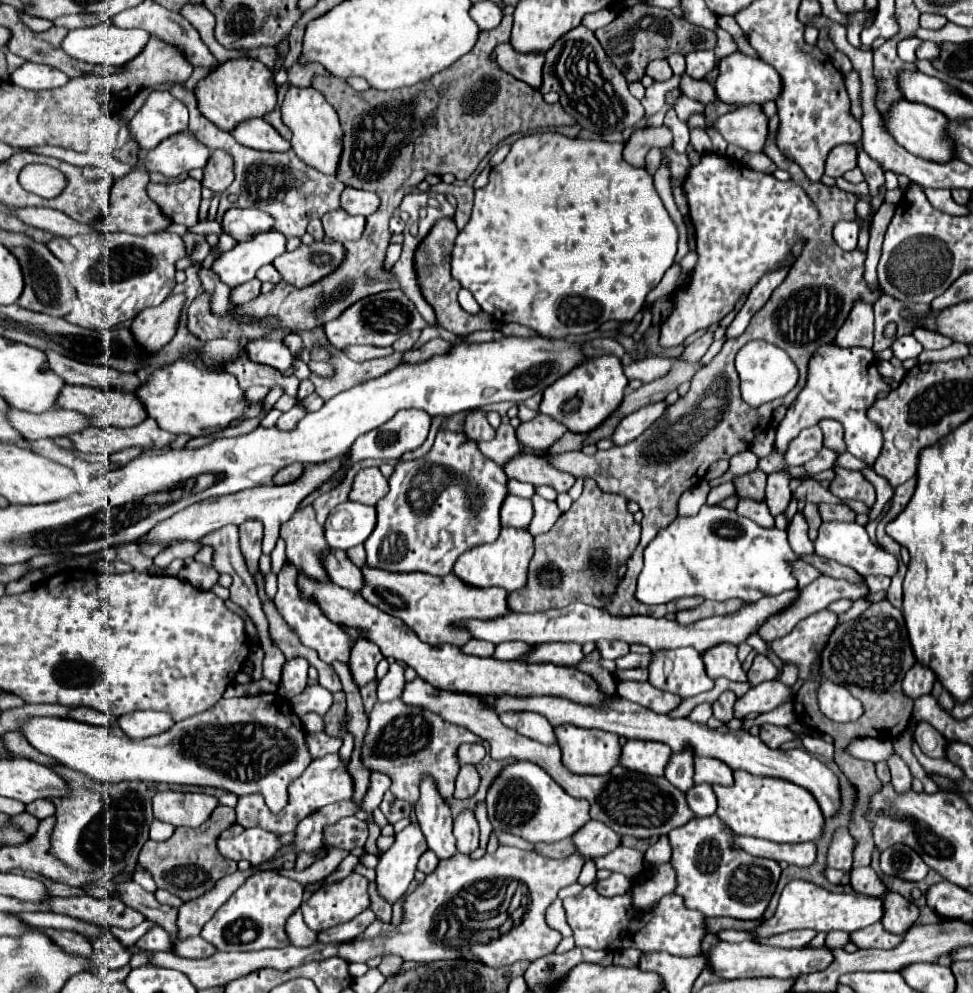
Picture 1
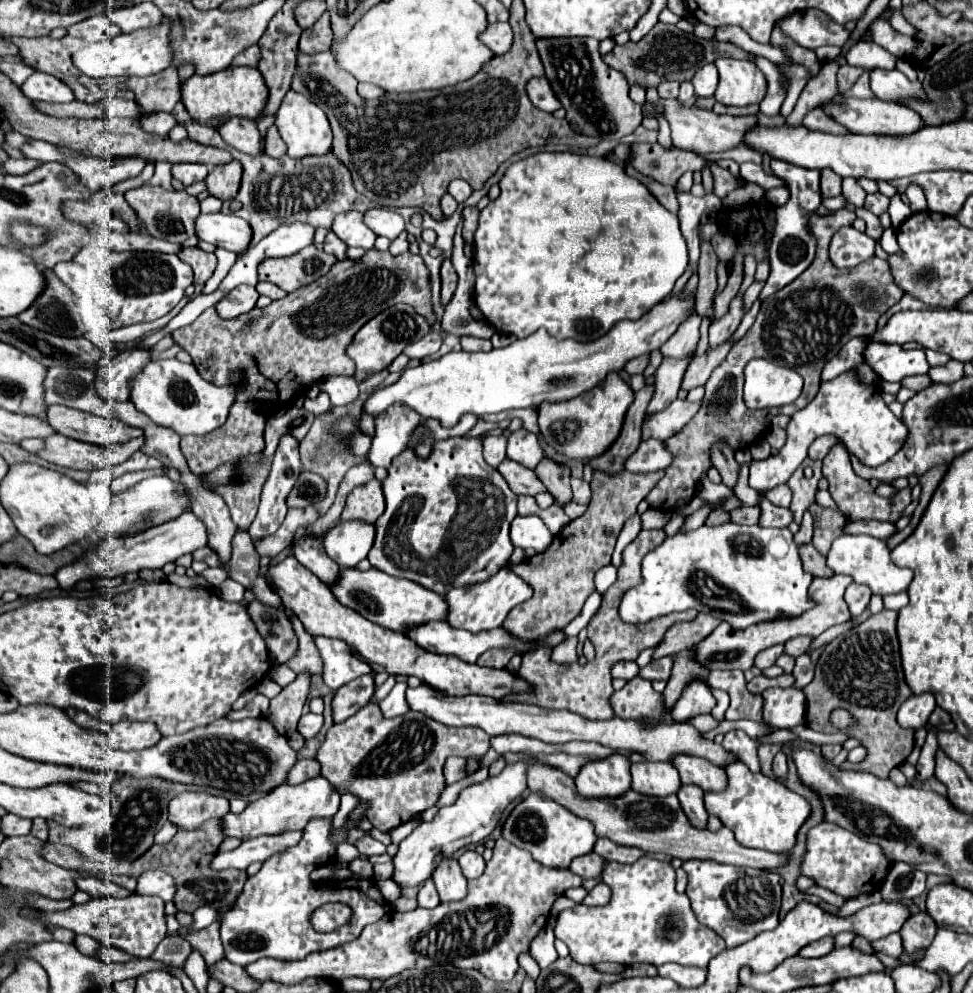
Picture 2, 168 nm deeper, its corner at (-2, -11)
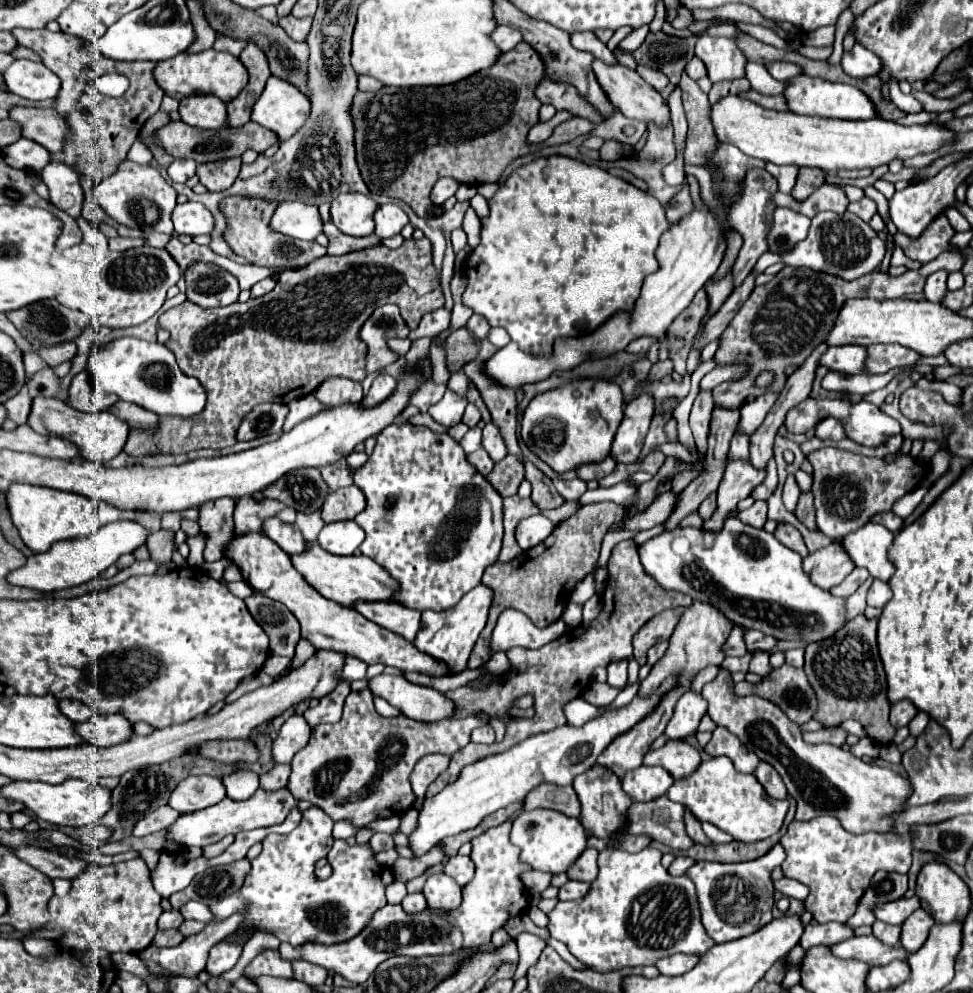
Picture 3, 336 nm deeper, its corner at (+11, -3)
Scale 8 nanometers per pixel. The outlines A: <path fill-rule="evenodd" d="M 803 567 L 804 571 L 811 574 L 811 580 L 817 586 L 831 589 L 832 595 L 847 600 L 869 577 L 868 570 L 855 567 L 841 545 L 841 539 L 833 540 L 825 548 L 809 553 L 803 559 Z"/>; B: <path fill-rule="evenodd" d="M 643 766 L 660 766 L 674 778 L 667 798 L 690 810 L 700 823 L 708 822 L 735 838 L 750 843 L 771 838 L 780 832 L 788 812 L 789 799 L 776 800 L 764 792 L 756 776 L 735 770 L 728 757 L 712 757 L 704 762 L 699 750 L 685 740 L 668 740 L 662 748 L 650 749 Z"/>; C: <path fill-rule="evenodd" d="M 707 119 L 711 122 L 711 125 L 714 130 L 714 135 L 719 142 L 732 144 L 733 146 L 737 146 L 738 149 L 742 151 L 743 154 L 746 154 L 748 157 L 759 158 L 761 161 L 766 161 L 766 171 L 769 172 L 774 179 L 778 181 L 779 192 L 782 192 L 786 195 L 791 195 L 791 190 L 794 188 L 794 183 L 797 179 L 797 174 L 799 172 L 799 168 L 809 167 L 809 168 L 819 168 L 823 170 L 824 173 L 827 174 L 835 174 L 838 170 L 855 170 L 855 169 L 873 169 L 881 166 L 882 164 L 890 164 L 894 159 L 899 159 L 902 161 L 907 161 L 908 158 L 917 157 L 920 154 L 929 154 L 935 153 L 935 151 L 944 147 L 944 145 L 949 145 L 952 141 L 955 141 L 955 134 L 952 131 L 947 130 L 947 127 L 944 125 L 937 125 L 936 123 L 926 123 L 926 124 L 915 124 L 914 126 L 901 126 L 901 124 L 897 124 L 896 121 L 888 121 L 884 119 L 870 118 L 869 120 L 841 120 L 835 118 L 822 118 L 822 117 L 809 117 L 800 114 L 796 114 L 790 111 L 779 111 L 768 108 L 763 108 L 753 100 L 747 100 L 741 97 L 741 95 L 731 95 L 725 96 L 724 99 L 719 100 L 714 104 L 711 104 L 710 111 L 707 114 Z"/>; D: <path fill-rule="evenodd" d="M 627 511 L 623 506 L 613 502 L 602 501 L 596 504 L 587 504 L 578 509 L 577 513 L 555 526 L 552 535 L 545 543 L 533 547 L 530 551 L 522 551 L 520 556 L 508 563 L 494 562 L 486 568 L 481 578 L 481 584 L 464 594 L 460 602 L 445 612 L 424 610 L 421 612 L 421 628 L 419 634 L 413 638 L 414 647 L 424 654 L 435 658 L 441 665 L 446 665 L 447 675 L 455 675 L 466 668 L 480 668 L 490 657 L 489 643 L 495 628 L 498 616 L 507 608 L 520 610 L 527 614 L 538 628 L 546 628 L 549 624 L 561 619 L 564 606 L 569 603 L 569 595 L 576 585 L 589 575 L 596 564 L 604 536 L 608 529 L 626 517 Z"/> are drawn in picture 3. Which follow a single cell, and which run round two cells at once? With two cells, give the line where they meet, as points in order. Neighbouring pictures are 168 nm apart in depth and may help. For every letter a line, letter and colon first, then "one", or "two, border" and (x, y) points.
A: two, border (854, 566), (843, 579), (831, 589)
B: two, border (702, 762), (687, 776), (675, 780)
C: two, border (766, 163), (771, 161), (777, 164), (789, 164), (799, 167)
D: two, border (481, 584), (491, 591), (491, 604), (485, 626), (465, 663), (467, 667)

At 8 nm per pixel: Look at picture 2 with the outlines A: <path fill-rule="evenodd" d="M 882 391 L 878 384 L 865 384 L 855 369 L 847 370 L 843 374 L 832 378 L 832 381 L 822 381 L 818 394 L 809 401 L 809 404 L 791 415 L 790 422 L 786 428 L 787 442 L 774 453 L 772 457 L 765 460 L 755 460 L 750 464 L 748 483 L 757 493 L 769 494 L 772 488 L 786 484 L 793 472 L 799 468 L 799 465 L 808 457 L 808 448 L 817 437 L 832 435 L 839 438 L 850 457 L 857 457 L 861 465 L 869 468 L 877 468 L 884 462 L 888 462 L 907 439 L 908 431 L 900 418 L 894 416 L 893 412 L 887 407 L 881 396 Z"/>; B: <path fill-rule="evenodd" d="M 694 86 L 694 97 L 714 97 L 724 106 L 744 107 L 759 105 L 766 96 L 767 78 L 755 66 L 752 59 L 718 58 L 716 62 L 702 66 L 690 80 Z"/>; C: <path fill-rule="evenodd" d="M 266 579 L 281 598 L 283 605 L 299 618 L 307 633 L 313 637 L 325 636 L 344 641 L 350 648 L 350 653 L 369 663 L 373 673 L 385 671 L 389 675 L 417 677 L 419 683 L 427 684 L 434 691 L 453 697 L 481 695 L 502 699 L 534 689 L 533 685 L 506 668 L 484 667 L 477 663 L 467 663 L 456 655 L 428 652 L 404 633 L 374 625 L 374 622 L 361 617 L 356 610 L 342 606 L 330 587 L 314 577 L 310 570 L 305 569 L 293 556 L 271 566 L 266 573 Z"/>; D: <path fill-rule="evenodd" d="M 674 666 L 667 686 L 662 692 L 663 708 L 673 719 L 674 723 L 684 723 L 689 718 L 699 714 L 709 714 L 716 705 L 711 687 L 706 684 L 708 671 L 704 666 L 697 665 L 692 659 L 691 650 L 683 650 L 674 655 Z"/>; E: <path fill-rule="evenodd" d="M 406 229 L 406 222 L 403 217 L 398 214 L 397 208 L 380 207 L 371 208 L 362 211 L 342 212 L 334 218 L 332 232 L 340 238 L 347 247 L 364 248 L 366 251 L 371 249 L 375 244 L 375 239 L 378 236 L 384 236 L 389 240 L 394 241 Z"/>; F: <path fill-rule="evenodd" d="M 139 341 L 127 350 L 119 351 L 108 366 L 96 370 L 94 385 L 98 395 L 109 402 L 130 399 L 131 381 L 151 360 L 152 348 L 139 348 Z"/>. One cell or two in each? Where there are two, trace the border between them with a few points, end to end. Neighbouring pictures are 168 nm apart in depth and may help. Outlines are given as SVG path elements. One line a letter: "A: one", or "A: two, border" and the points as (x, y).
A: one
B: two, border (714, 63), (718, 74), (714, 96)
C: one
D: two, border (705, 681), (696, 676), (693, 677), (683, 687), (668, 712)
E: two, border (363, 212), (362, 221), (377, 236)
F: one

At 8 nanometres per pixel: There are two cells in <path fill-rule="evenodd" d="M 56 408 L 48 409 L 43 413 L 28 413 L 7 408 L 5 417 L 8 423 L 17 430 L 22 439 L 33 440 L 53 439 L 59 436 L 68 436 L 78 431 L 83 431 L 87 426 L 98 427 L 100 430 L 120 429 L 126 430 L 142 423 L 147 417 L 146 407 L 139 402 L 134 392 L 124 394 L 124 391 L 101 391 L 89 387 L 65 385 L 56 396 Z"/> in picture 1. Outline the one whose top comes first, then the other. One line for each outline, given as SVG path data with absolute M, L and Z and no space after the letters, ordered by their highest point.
M65 385L58 396L56 396L56 408L76 411L83 414L88 420L88 426L98 427L100 430L120 429L126 430L142 423L147 417L146 407L139 402L134 392L124 394L124 391L101 391L89 387Z
M10 407L7 408L5 417L11 427L21 434L22 439L30 442L72 435L88 426L88 420L83 414L60 408L51 408L36 414Z

